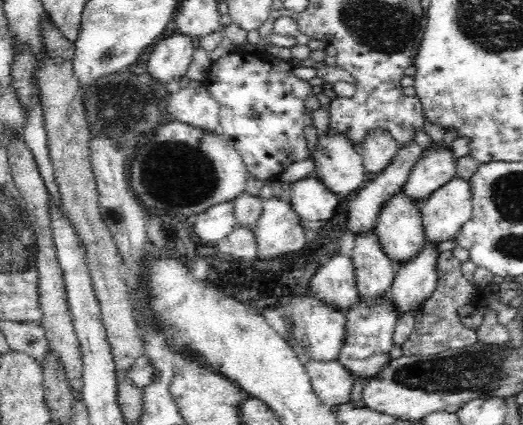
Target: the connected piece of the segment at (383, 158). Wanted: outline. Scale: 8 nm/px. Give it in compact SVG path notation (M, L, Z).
M372 130L362 146L356 146L362 155L365 170L374 174L380 174L382 169L391 163L398 147L392 136L383 130Z

